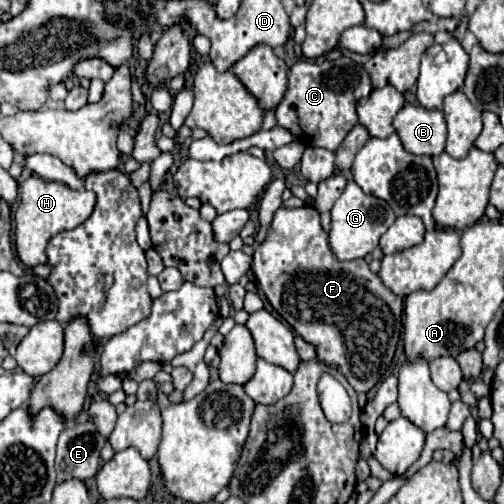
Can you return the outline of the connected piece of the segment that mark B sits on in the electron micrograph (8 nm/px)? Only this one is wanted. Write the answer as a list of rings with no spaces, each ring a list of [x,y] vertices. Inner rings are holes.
[[[406,103],[394,117],[394,129],[404,149],[414,155],[436,157],[444,151],[446,121],[440,109],[428,111],[420,105]]]

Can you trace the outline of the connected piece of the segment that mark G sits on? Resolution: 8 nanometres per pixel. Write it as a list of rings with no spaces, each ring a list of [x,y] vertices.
[[[348,181],[344,193],[332,207],[332,227],[330,227],[330,247],[334,255],[340,261],[350,261],[350,259],[362,259],[364,255],[372,253],[374,247],[378,245],[378,239],[386,229],[394,223],[396,215],[384,203],[384,199],[376,199],[374,195],[364,195],[362,189],[354,183]]]

